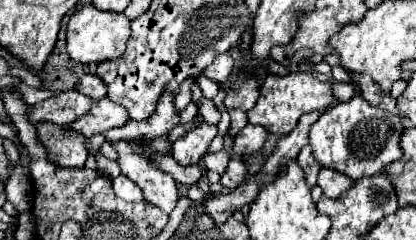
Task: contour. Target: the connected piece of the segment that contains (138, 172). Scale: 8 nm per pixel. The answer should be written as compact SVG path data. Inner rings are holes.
M124 140L112 142L112 146L118 152L118 164L122 168L122 174L126 174L132 182L136 182L142 188L144 200L170 214L178 202L174 178L156 170L146 158L132 154L130 146Z

